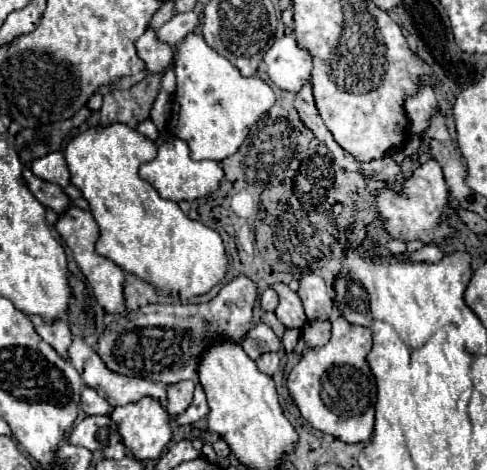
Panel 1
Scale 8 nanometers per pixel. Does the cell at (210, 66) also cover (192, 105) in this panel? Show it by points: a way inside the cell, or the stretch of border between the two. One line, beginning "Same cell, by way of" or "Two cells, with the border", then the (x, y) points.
Same cell, by way of (196, 110)

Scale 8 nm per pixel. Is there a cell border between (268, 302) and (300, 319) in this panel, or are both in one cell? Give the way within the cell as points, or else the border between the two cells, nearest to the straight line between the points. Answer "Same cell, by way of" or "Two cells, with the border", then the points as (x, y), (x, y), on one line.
Two cells, with the border (271, 288), (274, 289), (274, 291), (276, 291), (276, 293), (278, 294), (279, 303), (276, 312)

